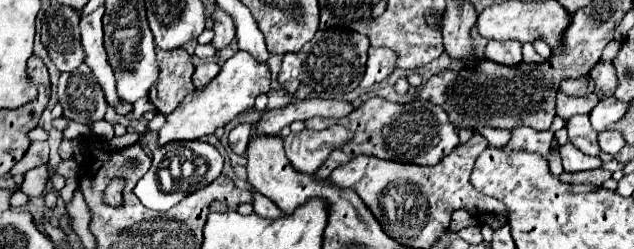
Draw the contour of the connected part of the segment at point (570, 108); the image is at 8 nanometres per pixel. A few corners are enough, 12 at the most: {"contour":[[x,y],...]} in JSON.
{"contour":[[595,94],[585,98],[557,98],[557,116],[569,120],[589,114],[597,106]]}

